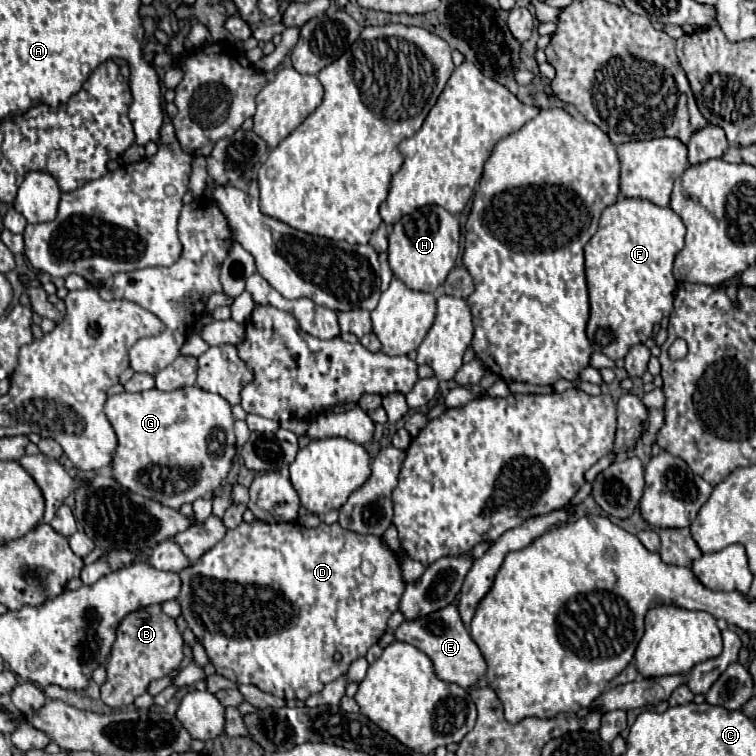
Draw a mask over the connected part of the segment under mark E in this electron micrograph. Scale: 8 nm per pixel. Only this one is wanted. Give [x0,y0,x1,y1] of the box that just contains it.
[395,604,487,688]

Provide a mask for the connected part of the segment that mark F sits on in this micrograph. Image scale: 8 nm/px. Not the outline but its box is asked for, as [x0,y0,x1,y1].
[585,198,685,360]

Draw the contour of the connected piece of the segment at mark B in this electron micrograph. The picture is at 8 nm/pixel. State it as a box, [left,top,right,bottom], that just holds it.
[101,604,185,708]

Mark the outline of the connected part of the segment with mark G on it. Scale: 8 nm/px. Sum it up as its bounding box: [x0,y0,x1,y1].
[105,386,235,510]

